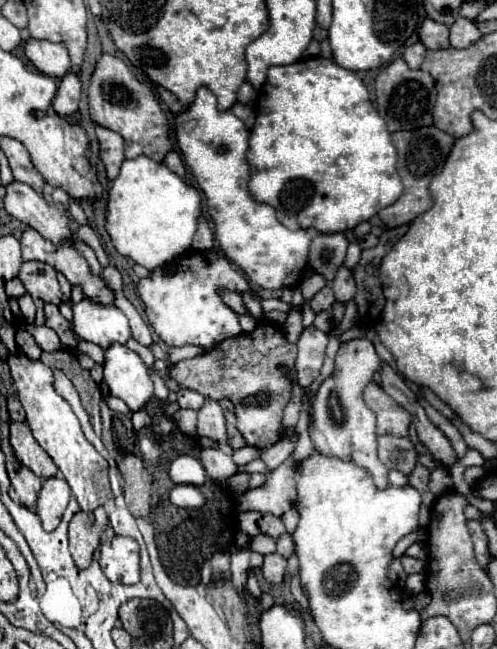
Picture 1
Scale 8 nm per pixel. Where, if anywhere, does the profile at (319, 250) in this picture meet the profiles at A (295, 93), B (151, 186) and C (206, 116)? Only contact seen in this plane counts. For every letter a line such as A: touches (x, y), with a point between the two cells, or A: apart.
A: touches (327, 232)
B: apart
C: touches (308, 251)

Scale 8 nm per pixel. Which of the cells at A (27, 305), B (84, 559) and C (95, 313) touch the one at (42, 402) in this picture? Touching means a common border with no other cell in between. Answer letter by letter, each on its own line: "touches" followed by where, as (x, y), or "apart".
A: apart
B: touches (85, 512)
C: apart

